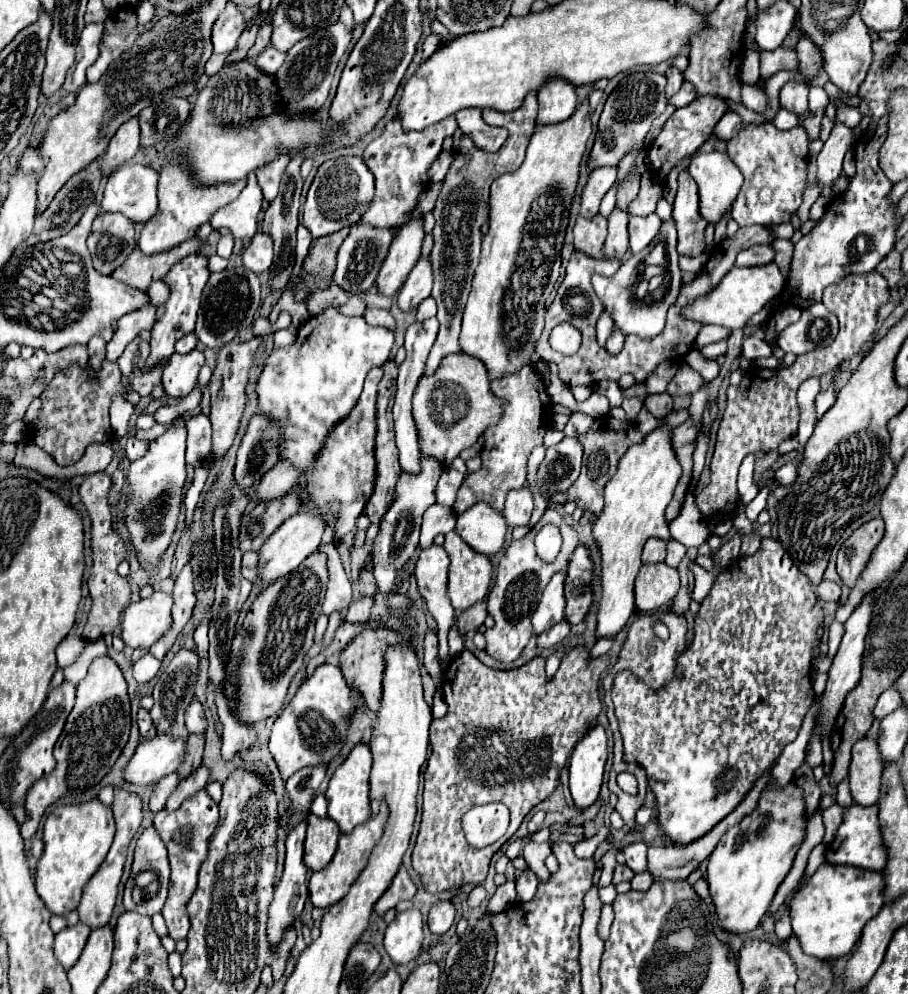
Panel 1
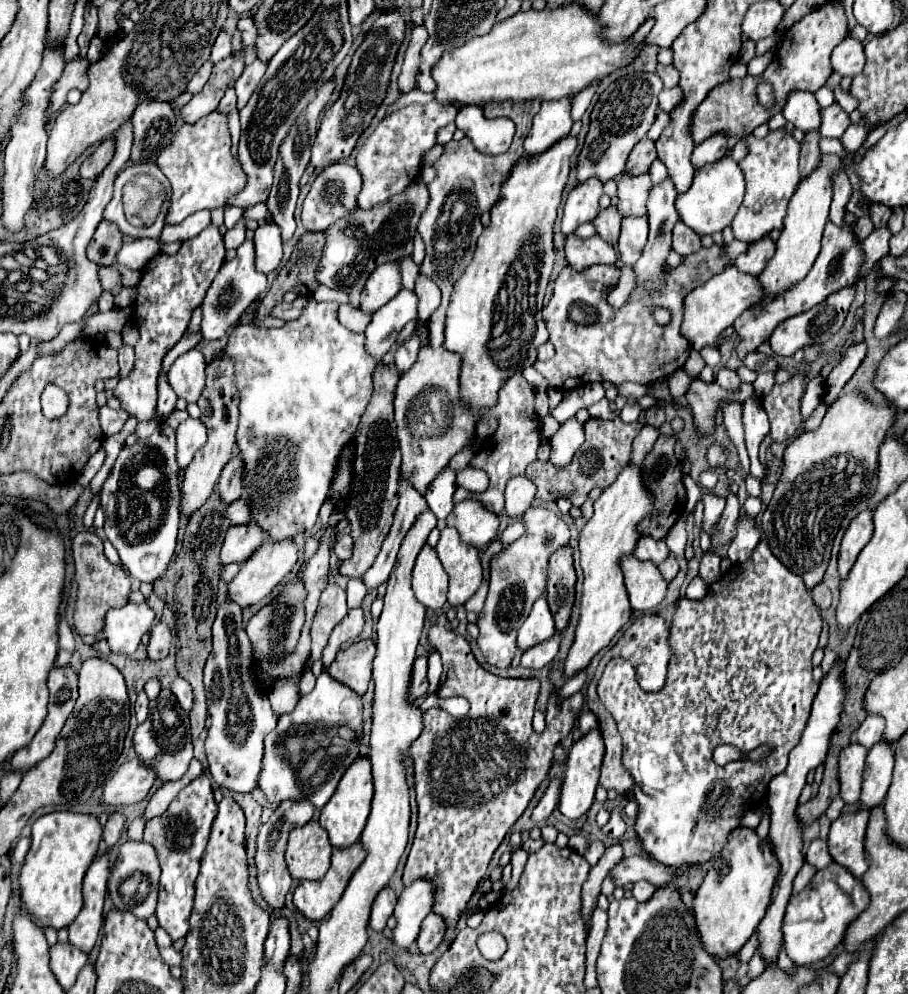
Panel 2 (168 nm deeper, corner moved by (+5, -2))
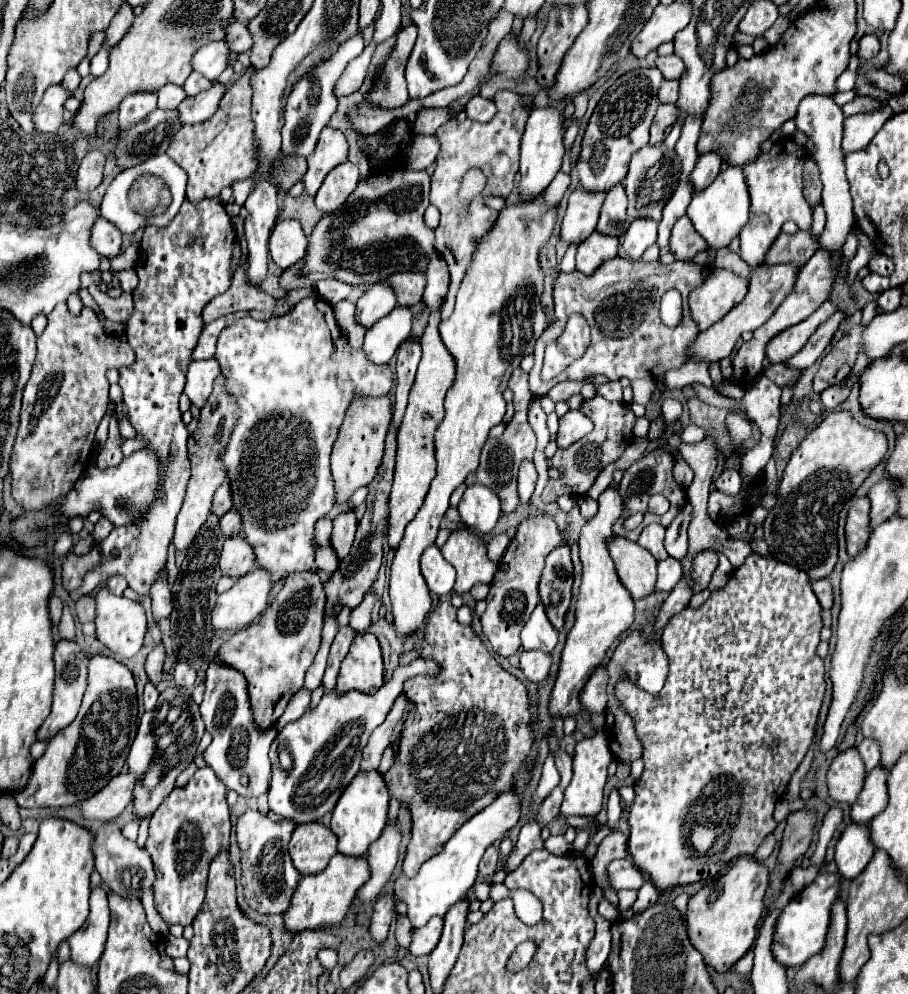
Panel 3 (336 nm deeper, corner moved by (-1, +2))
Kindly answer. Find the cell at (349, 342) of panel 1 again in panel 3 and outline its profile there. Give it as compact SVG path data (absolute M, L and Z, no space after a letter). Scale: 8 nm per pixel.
M317 294L303 300L301 304L297 304L297 308L281 318L271 318L271 320L255 320L251 316L243 316L239 320L235 320L233 324L225 326L219 342L217 342L217 354L215 360L221 364L223 370L223 378L227 380L227 392L231 396L235 396L239 414L235 420L235 428L229 436L229 444L225 448L225 456L223 456L223 464L225 464L225 472L229 478L229 486L231 486L231 496L233 496L233 510L237 510L241 514L241 522L243 522L243 536L249 542L249 546L255 552L255 562L257 566L265 568L271 574L273 584L277 584L279 580L295 574L295 572L309 572L315 570L315 524L319 518L323 518L333 506L335 506L335 486L333 486L333 478L331 478L331 468L329 468L329 456L331 456L331 448L333 442L337 440L339 434L339 426L343 424L345 412L351 404L351 400L359 394L365 396L385 396L389 394L391 386L393 386L393 374L389 370L389 366L377 366L373 362L367 360L367 356L363 354L363 350L353 350L339 334L339 326L335 322L335 314L333 308L323 302Z

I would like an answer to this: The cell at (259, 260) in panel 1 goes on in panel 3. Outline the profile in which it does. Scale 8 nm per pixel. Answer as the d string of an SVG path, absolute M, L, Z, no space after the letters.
M299 220L277 222L269 238L271 258L279 268L289 268L305 256L307 236L301 230Z

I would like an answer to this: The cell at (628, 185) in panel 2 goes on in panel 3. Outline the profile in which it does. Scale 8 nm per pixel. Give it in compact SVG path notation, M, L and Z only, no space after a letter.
M647 144L631 156L629 174L623 182L629 198L627 214L635 218L651 218L655 222L661 220L661 208L665 208L665 200L669 200L669 192L677 188L677 154L665 144Z

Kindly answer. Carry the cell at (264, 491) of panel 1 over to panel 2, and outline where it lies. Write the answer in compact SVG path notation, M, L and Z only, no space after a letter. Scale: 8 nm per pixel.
M239 498L229 504L227 516L231 518L231 524L245 524L251 520L251 510L247 508L247 498Z

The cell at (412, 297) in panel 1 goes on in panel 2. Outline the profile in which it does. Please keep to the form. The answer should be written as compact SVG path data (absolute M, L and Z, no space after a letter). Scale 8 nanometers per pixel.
M403 288L373 314L365 330L367 350L381 362L383 354L395 344L397 332L411 320L417 320L417 294L415 290Z

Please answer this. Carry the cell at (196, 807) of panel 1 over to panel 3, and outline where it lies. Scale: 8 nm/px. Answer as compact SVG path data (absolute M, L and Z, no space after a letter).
M201 768L187 786L169 794L151 818L145 848L151 854L157 876L153 884L155 908L167 924L191 926L205 898L209 864L217 852L229 850L231 822L225 796L227 788L217 774L211 768Z

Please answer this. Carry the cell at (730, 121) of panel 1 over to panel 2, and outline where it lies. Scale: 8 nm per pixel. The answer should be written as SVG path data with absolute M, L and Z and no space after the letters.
M717 132L711 138L703 140L699 146L695 146L691 162L695 168L701 168L709 162L721 160L725 156L725 152L727 152L727 136L723 132Z

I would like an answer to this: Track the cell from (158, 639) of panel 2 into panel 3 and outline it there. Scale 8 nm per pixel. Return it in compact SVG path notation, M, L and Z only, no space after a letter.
M157 644L155 650L147 656L147 676L155 686L163 680L163 660L165 660L165 648L163 644Z

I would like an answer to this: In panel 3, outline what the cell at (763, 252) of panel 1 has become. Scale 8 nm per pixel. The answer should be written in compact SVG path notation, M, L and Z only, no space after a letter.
M799 230L797 234L785 234L781 232L775 244L769 248L765 264L785 264L789 260L805 260L819 250L819 240L813 240L809 236L809 230Z

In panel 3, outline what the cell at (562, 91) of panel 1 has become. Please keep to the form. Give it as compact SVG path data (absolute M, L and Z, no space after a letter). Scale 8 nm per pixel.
M535 108L529 116L521 140L521 180L517 186L519 200L533 200L543 196L555 174L561 170L563 160L563 116L555 108Z

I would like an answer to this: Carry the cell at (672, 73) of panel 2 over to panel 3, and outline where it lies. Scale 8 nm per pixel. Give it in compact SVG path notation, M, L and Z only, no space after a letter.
M671 54L671 56L659 56L657 58L657 68L663 72L663 76L667 80L677 80L683 74L685 64L683 64L683 60L679 56Z

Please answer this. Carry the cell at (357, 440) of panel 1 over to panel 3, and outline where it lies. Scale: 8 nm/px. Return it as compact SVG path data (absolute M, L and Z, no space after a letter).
M295 572L285 580L259 620L233 634L211 658L211 662L221 662L245 676L253 720L259 730L269 730L285 712L291 696L303 688L303 676L321 644L323 610L325 592L317 572Z

